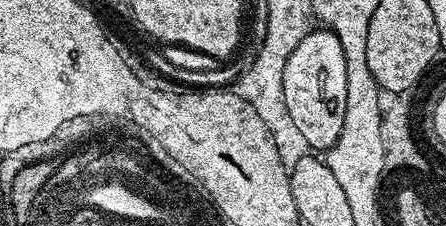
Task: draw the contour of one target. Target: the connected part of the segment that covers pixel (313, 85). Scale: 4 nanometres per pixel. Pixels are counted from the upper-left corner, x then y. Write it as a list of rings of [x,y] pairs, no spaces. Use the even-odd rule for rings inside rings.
[[[324,26],[314,27],[291,50],[287,58],[287,66],[283,70],[283,98],[287,102],[287,111],[295,121],[295,127],[307,138],[310,149],[327,150],[335,146],[339,134],[343,130],[343,118],[347,115],[347,62],[343,54],[343,46],[339,46],[339,38]]]

